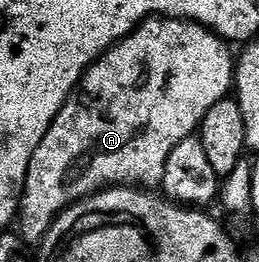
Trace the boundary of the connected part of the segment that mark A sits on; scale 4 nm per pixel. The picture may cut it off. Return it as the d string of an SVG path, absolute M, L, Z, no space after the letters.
M154 16L146 18L137 29L132 30L122 42L111 47L105 55L94 62L89 67L89 71L81 79L73 95L63 104L59 116L47 128L47 136L43 136L43 144L35 148L35 156L31 156L31 164L27 168L27 180L25 181L25 190L21 194L21 204L19 207L19 233L26 243L39 244L45 239L47 231L53 227L53 222L62 210L68 210L77 202L82 202L84 198L89 198L93 194L99 194L106 188L114 186L132 186L134 188L157 188L160 187L163 180L163 172L167 168L167 156L171 156L171 151L178 144L183 144L183 140L194 137L198 133L203 116L219 100L230 97L231 91L235 86L235 54L232 54L230 43L224 38L208 30L206 26L198 26L195 22L187 22L179 18L166 18L164 16Z

